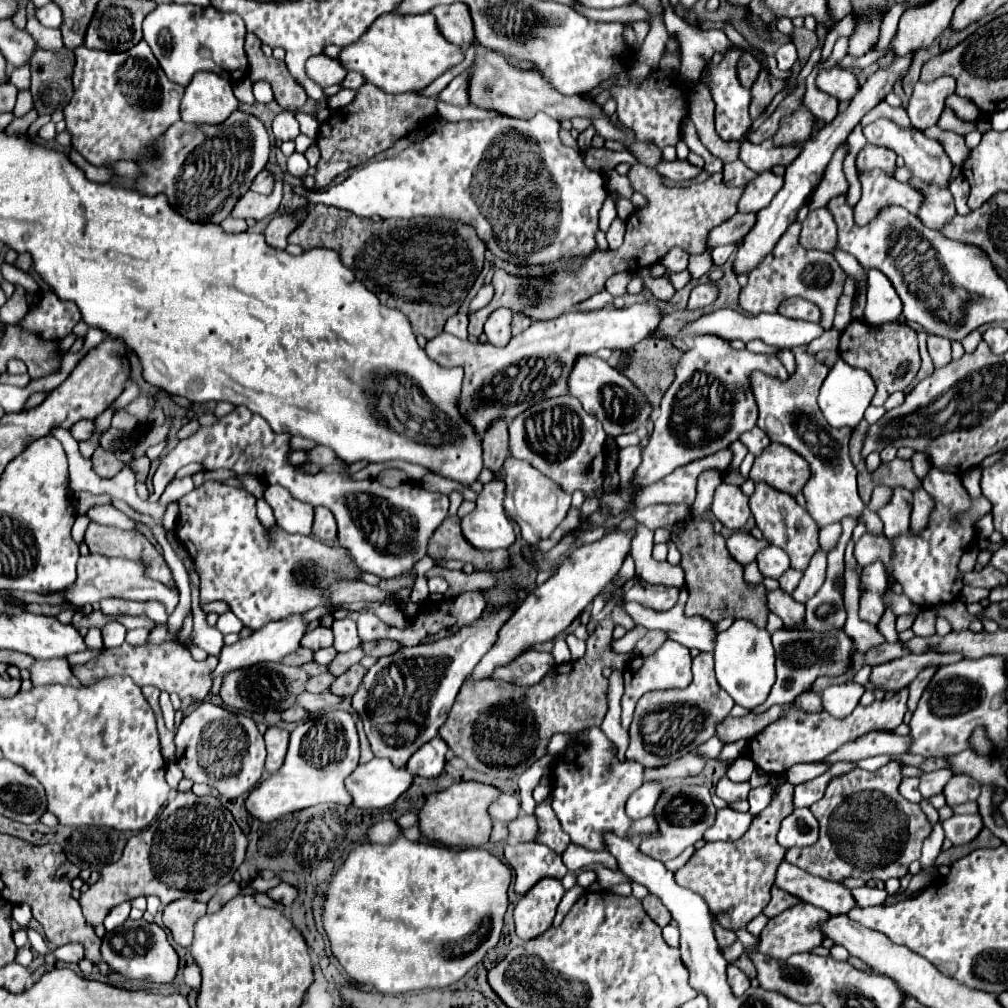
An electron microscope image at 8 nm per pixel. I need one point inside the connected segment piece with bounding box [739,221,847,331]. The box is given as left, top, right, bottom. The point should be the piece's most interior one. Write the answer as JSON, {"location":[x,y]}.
{"location":[789,270]}

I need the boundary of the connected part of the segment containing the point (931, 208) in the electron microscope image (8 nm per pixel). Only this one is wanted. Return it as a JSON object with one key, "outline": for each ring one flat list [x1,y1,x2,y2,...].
{"outline":[[911,177,907,181,913,189,917,189,923,197,919,211,915,213,915,217,927,225,929,229,939,229,941,225,945,225,949,221,949,217,955,215,955,205,953,205,953,197,949,193,949,189,941,189,937,185,925,183,917,177]]}

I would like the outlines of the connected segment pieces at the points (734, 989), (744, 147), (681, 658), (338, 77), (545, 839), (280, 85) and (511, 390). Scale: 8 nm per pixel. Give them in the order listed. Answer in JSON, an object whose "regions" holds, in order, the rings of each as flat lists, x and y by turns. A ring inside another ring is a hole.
{"regions":[[[729,965,727,967,727,981,729,981,729,985,731,985,731,993,735,995,735,997,739,997,739,995,743,995,747,989,749,989,749,979,743,975,743,971,741,969,737,969,735,965]],[[767,139,761,145,751,145,747,141,741,143,741,155,739,159,755,173,771,171,775,165,787,167,801,153,803,147,773,147,773,141]],[[665,641,661,645,661,649,657,649,653,655,633,657,629,661,623,677,625,677,625,693,623,693,623,699,621,699,621,709,623,709,621,711,621,725,625,729,629,729,635,705,641,699,641,695,645,695,647,691,659,691,659,689,683,689,691,683,691,655,689,655,689,649,683,647,681,643]],[[315,55,311,59,307,59,307,75,319,83,321,87,329,87,329,85,337,85,345,79,347,71,341,67,341,63,337,63,337,59,331,59,327,55]],[[549,795,543,803,539,803,535,807,533,815,535,815,537,827,539,827,535,841,543,843,547,847,553,847,553,851,557,851,557,853,563,853,567,849,567,845,571,843,571,839,567,833,561,831,561,825,557,823,557,817,553,815,553,809,551,809,551,799,553,797]],[[247,33,245,51,249,57,249,79,271,83,275,101,283,109,287,111,301,109,303,103,307,101,305,89,289,75,285,63,277,61,275,57,265,57,265,53,261,51,261,41,253,33]],[[635,303,623,309,605,307,594,311,569,311,553,321,531,323,529,329,511,337,505,347,469,343,449,333,441,333,427,341,425,353,441,367,463,367,465,377,457,409,477,433,483,433,499,419,511,421,535,403,567,395,567,379,577,357,595,355,603,347,613,351,631,349,657,331,663,315,665,313,659,307,649,303],[497,375,499,381,493,381]]]}

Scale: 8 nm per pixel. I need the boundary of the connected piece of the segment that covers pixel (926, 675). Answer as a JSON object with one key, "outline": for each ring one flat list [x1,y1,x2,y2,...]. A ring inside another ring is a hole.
{"outline":[[929,667,929,669,921,671,921,675,917,675,917,677,913,679,913,683,909,683,909,687,907,687,907,689,909,689,909,699,907,699,909,711,915,711,917,701,919,701,921,693,925,691,925,687,927,687,927,683,931,681,931,677,933,677,935,671,937,671,937,667]]}

